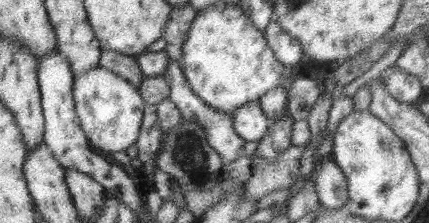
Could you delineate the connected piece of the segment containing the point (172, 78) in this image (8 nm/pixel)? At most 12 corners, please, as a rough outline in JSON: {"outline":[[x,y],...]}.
{"outline":[[166,57],[168,99],[181,119],[197,123],[222,163],[239,157],[245,140],[232,113],[193,92],[181,67]]}

